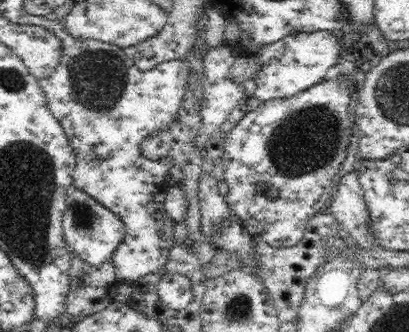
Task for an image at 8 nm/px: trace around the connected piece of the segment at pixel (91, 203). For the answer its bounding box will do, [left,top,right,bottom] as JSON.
[62,184,125,266]

